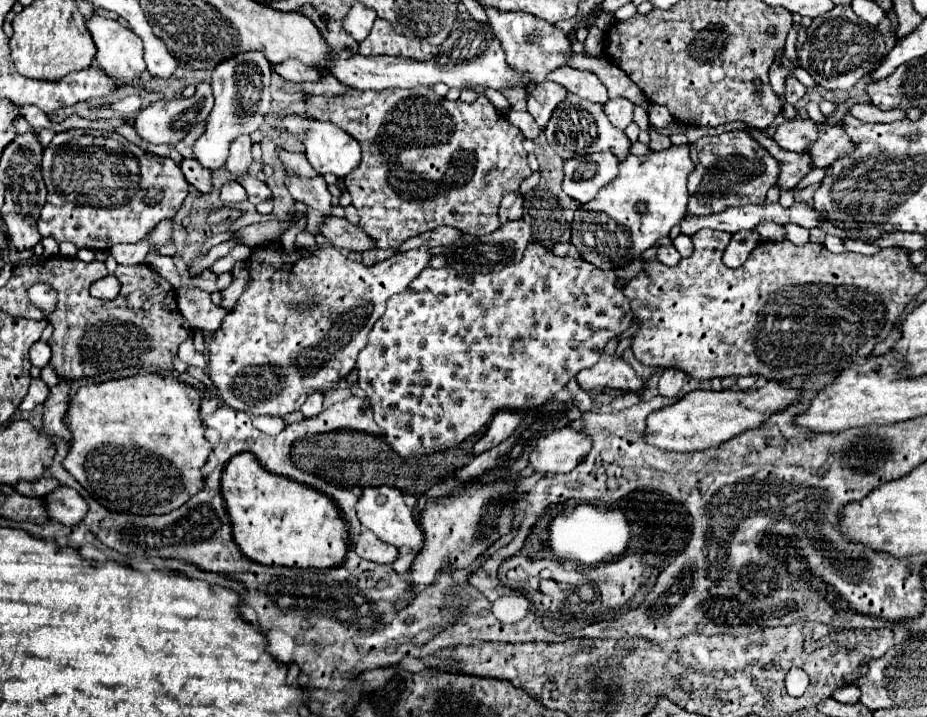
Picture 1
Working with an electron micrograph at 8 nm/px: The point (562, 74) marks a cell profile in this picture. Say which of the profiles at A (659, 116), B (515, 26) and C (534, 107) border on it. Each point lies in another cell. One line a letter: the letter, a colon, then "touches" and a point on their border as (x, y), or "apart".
A: apart
B: touches (555, 69)
C: touches (559, 84)

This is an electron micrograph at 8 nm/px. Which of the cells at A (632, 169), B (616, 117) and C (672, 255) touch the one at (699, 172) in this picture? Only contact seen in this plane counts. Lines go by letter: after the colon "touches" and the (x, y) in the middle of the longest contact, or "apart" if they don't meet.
A: touches (687, 177)
B: apart
C: apart

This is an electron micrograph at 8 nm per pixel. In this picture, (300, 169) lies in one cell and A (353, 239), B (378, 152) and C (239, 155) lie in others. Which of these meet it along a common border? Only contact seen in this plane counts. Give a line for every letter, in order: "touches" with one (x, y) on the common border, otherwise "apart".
A: apart
B: apart
C: apart

